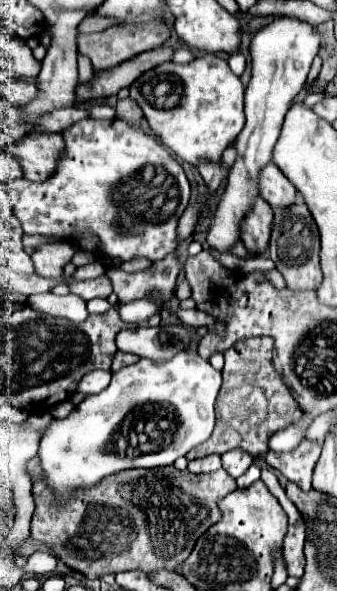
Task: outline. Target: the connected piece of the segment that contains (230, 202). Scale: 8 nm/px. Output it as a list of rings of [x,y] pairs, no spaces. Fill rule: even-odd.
[[[275,16],[275,20],[271,20],[269,24],[265,24],[261,28],[261,32],[255,34],[253,42],[251,42],[251,58],[253,58],[253,72],[251,72],[251,82],[247,86],[245,92],[245,128],[241,130],[241,134],[237,136],[237,142],[233,144],[233,148],[237,150],[237,158],[229,170],[227,176],[227,184],[221,192],[221,198],[217,202],[217,210],[211,218],[211,226],[207,232],[207,244],[217,250],[217,252],[231,252],[233,246],[241,240],[241,220],[245,220],[245,216],[251,212],[255,198],[259,196],[259,172],[265,168],[265,164],[271,162],[271,152],[273,146],[277,144],[281,126],[283,126],[283,118],[287,114],[287,110],[293,104],[293,98],[303,90],[305,82],[307,82],[307,74],[311,68],[313,58],[319,52],[319,44],[321,44],[321,36],[315,24],[309,24],[307,20],[295,18],[295,16]]]

